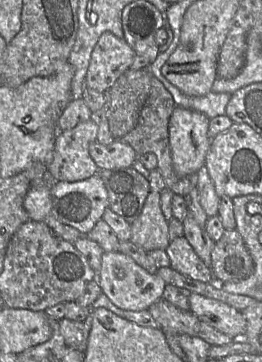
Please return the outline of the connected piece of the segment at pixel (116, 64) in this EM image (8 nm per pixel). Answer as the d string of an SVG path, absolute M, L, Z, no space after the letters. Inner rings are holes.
M104 32L92 51L85 81L92 89L107 93L117 79L130 69L135 55L124 38Z

